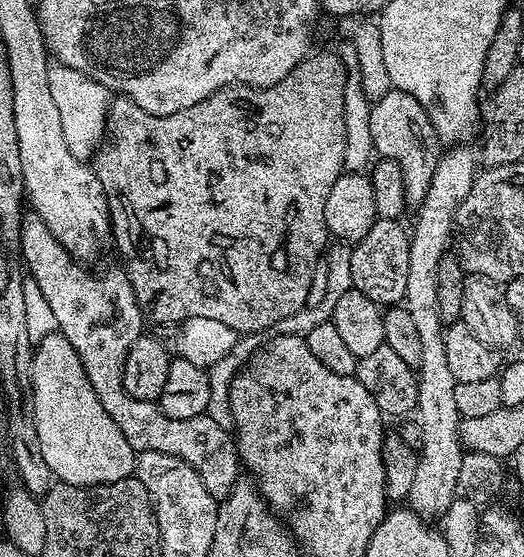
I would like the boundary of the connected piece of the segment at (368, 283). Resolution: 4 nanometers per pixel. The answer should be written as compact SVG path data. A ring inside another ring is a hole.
M378 218L361 241L356 242L351 255L351 277L353 288L366 295L377 305L392 307L405 297L408 280L408 256L410 234L400 220Z

